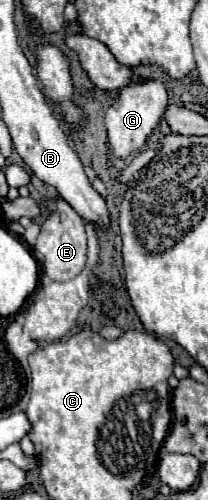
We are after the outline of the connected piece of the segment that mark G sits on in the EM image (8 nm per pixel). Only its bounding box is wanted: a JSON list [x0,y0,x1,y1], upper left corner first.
[105,78,167,160]

